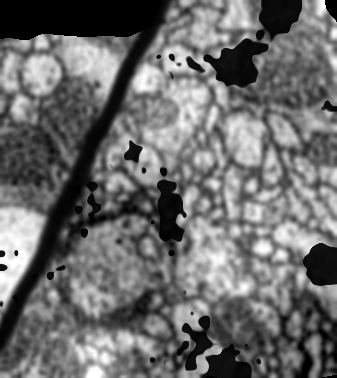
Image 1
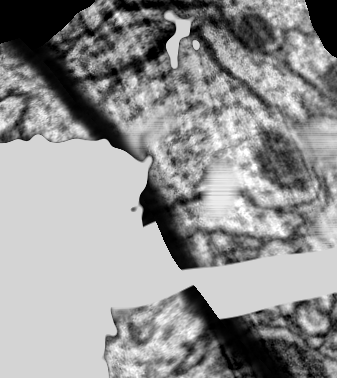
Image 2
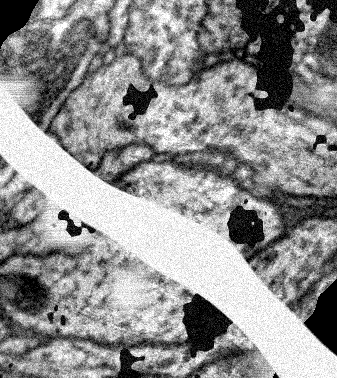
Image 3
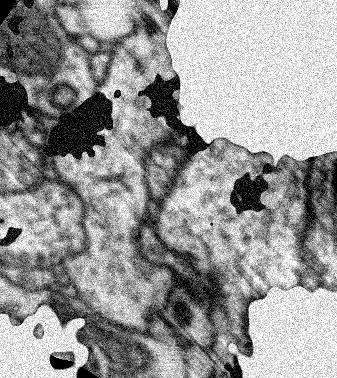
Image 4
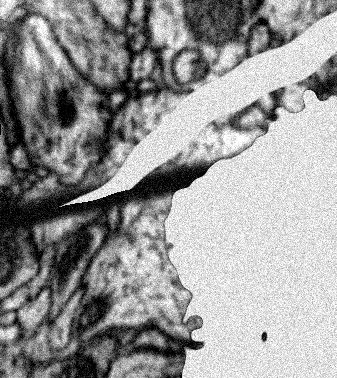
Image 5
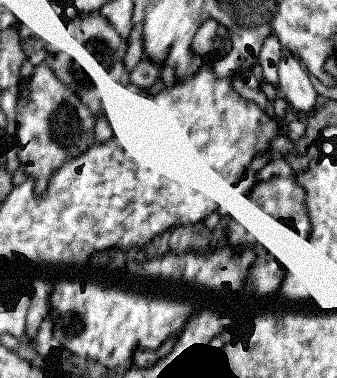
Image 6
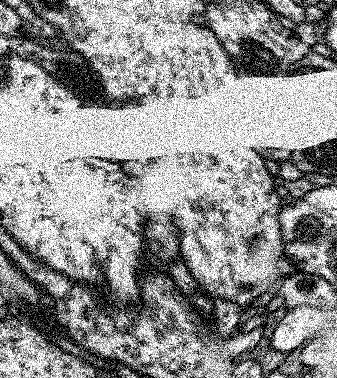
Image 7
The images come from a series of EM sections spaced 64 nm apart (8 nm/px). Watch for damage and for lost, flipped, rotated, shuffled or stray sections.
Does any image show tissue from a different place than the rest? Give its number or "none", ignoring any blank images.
1

